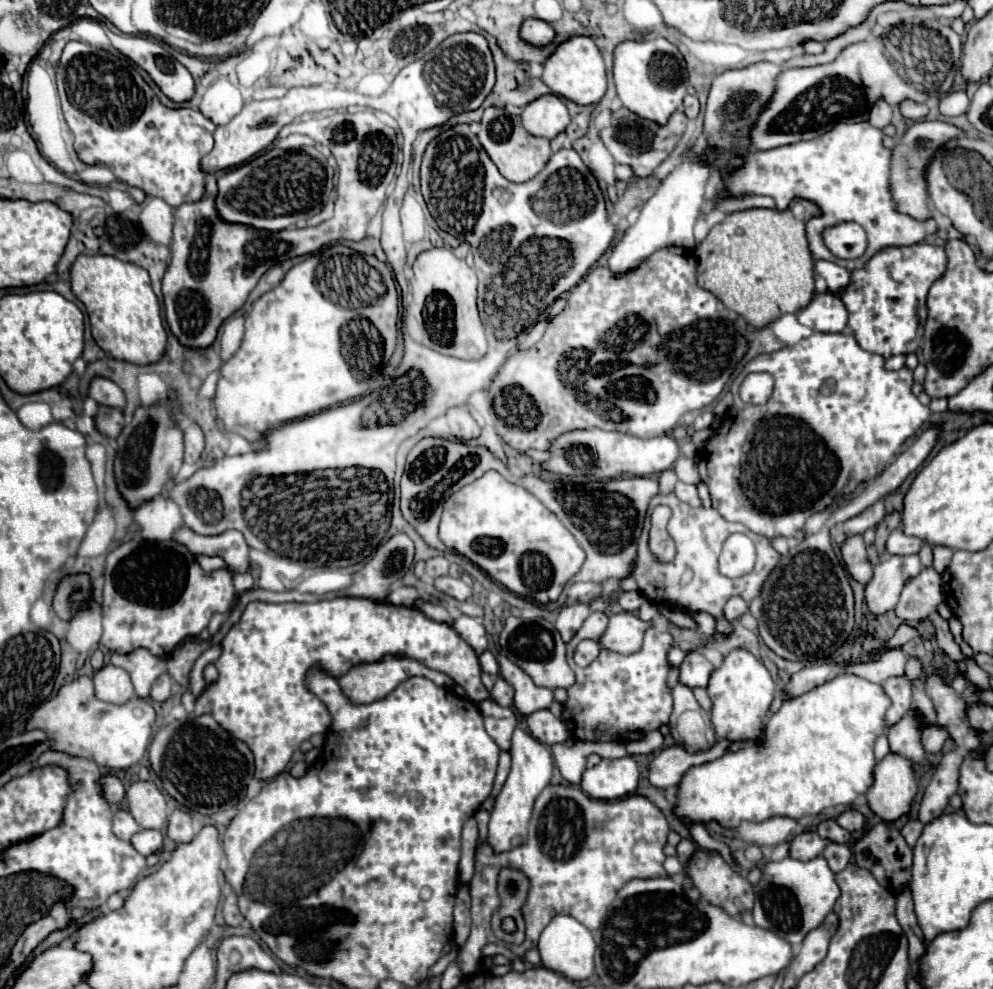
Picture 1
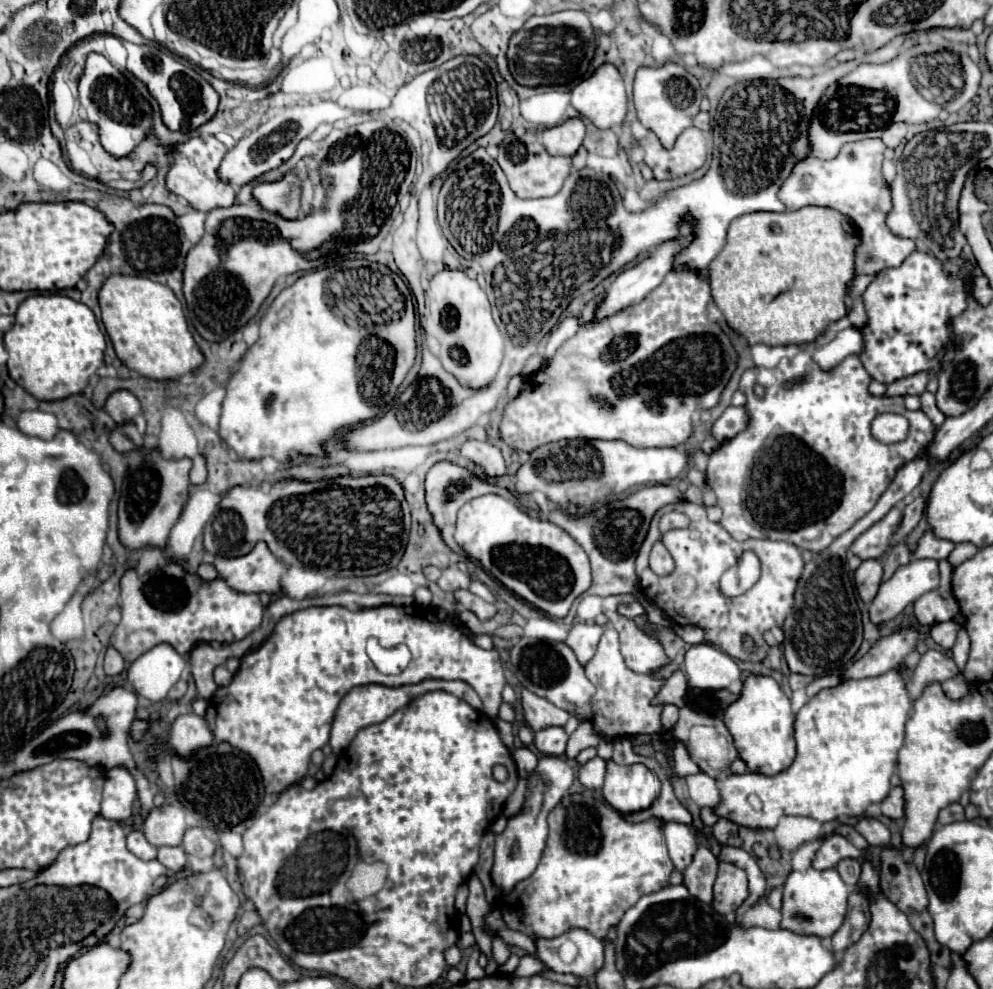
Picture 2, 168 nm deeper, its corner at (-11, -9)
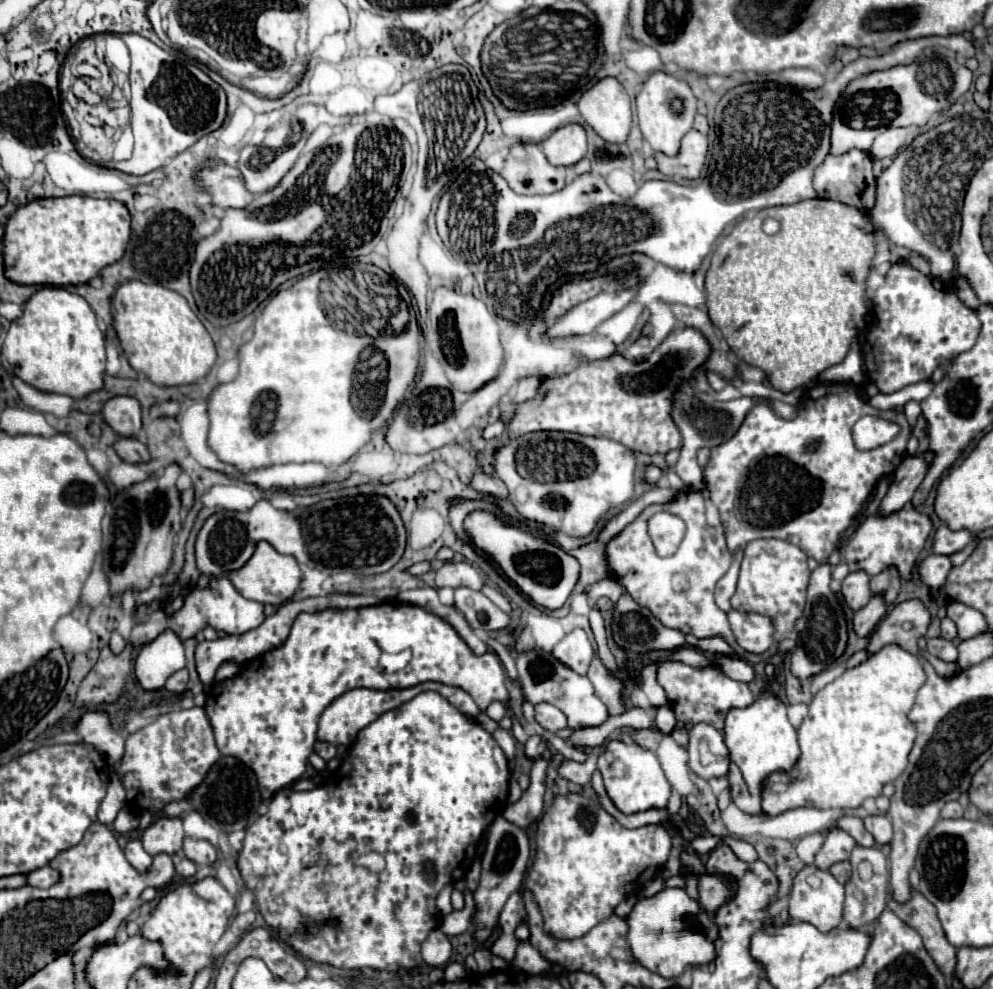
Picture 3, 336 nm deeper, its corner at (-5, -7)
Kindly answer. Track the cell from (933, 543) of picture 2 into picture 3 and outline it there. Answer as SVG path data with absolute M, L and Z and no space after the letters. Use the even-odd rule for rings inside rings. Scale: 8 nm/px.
M940 525L936 529L934 541L932 541L932 553L936 555L952 555L960 549L964 549L972 541L970 531L950 531L946 525Z

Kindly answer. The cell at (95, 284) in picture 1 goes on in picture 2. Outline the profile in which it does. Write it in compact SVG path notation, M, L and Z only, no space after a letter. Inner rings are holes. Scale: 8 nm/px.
M110 275L102 289L100 289L100 309L102 309L102 323L112 339L112 345L116 349L118 359L132 371L136 371L142 377L156 379L156 381L170 381L180 379L186 373L196 371L206 363L204 353L198 349L194 335L188 327L182 303L178 297L168 289L166 285L160 285L156 281L148 281L146 277L128 277L128 275Z

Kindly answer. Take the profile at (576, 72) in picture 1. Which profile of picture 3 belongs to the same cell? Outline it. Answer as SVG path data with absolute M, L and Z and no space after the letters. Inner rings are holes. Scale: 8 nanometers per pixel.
M604 77L594 87L582 93L576 103L584 121L610 143L624 143L632 123L630 97L614 79Z

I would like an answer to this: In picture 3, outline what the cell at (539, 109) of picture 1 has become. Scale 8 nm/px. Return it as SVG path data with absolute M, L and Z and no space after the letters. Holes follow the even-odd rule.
M570 123L556 129L542 141L542 151L552 165L570 167L586 155L586 131L582 125Z

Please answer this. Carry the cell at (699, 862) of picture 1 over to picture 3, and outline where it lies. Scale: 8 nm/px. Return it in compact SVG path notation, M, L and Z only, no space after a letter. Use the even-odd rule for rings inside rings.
M702 875L698 883L700 905L714 913L718 907L734 899L736 895L736 879L732 875Z

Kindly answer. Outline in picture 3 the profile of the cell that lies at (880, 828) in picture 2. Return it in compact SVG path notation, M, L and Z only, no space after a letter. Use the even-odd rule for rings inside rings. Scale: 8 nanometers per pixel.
M870 815L864 817L864 827L868 833L872 833L874 841L878 845L886 845L892 839L892 823L884 815Z

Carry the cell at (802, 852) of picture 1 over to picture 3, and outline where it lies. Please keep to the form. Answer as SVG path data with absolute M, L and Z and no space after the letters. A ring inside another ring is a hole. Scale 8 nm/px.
M834 827L828 835L826 835L826 841L822 845L822 849L816 853L816 859L814 859L814 865L818 869L828 869L830 865L838 863L838 861L846 861L852 853L852 849L856 847L854 839L844 833L842 829Z

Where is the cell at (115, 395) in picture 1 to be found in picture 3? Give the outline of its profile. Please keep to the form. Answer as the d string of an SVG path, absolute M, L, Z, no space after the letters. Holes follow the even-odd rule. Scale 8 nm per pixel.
M118 395L104 403L104 421L122 437L134 437L140 429L140 403L134 397Z

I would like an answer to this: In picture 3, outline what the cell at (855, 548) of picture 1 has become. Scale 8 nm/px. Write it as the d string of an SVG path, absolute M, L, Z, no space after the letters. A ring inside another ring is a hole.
M854 571L854 573L848 573L848 577L842 581L842 593L848 601L848 605L858 611L862 609L868 599L872 597L870 593L870 577L866 571Z

